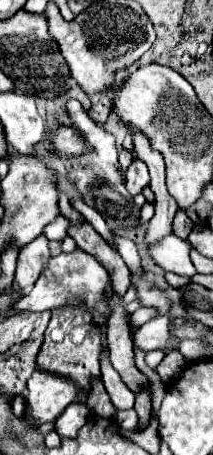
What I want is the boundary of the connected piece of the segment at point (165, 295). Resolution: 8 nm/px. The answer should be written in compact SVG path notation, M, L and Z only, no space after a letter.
M147 273L143 279L131 279L131 285L137 289L137 299L143 307L157 307L159 315L171 313L173 317L187 317L181 295L177 289L167 285L165 277L157 277L153 273Z

